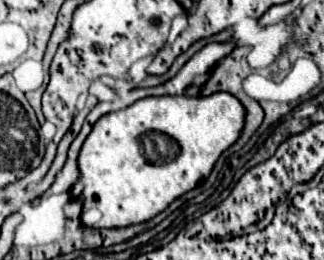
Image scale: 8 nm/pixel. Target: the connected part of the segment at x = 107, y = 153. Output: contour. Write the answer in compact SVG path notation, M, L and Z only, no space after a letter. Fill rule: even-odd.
M212 93L208 97L186 97L186 95L164 95L144 97L134 105L104 115L90 135L86 137L78 167L84 183L82 197L82 223L86 227L126 227L148 221L164 211L170 201L194 189L206 179L222 155L242 133L246 109L232 93Z

